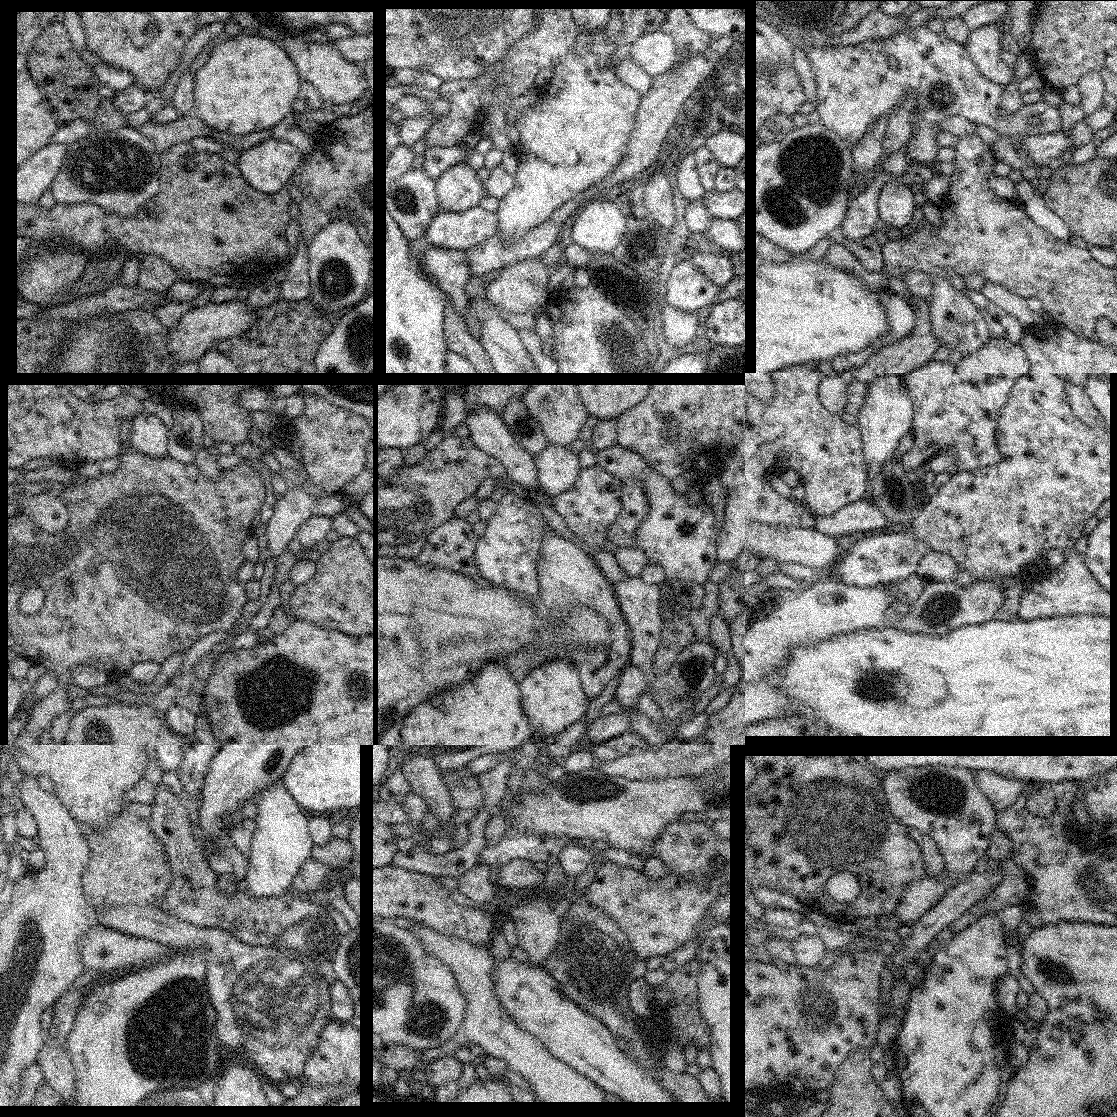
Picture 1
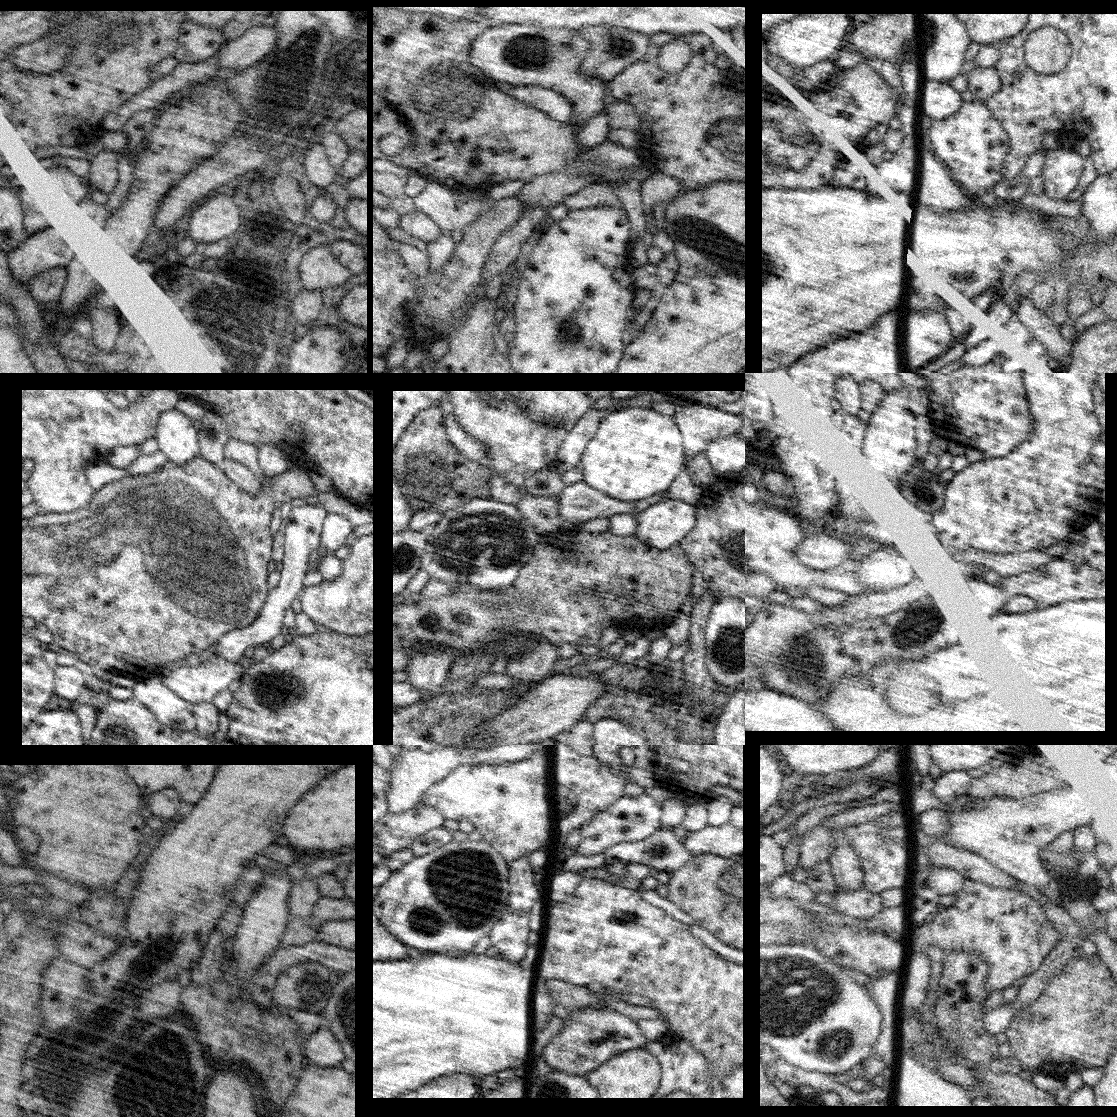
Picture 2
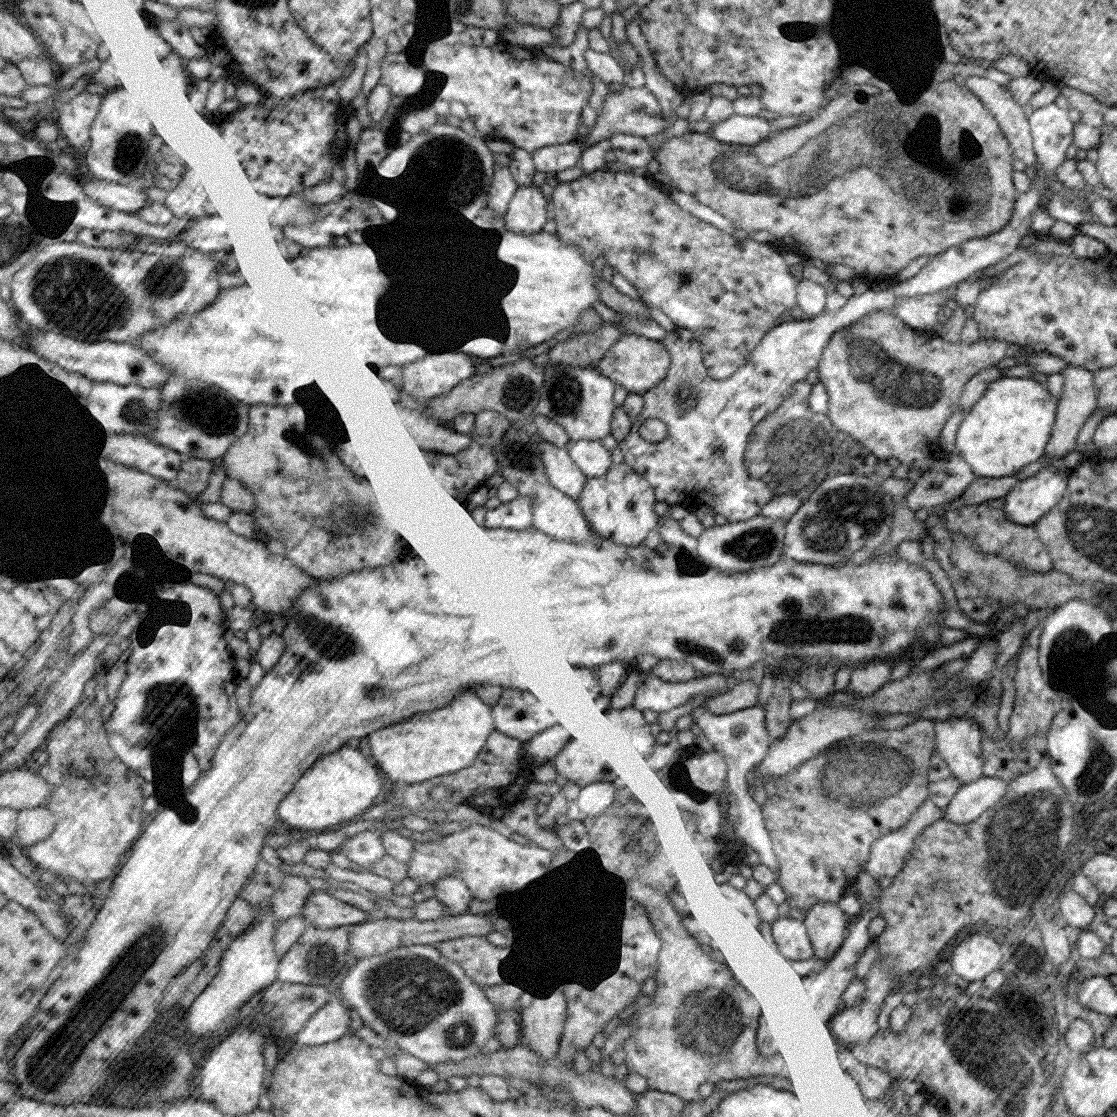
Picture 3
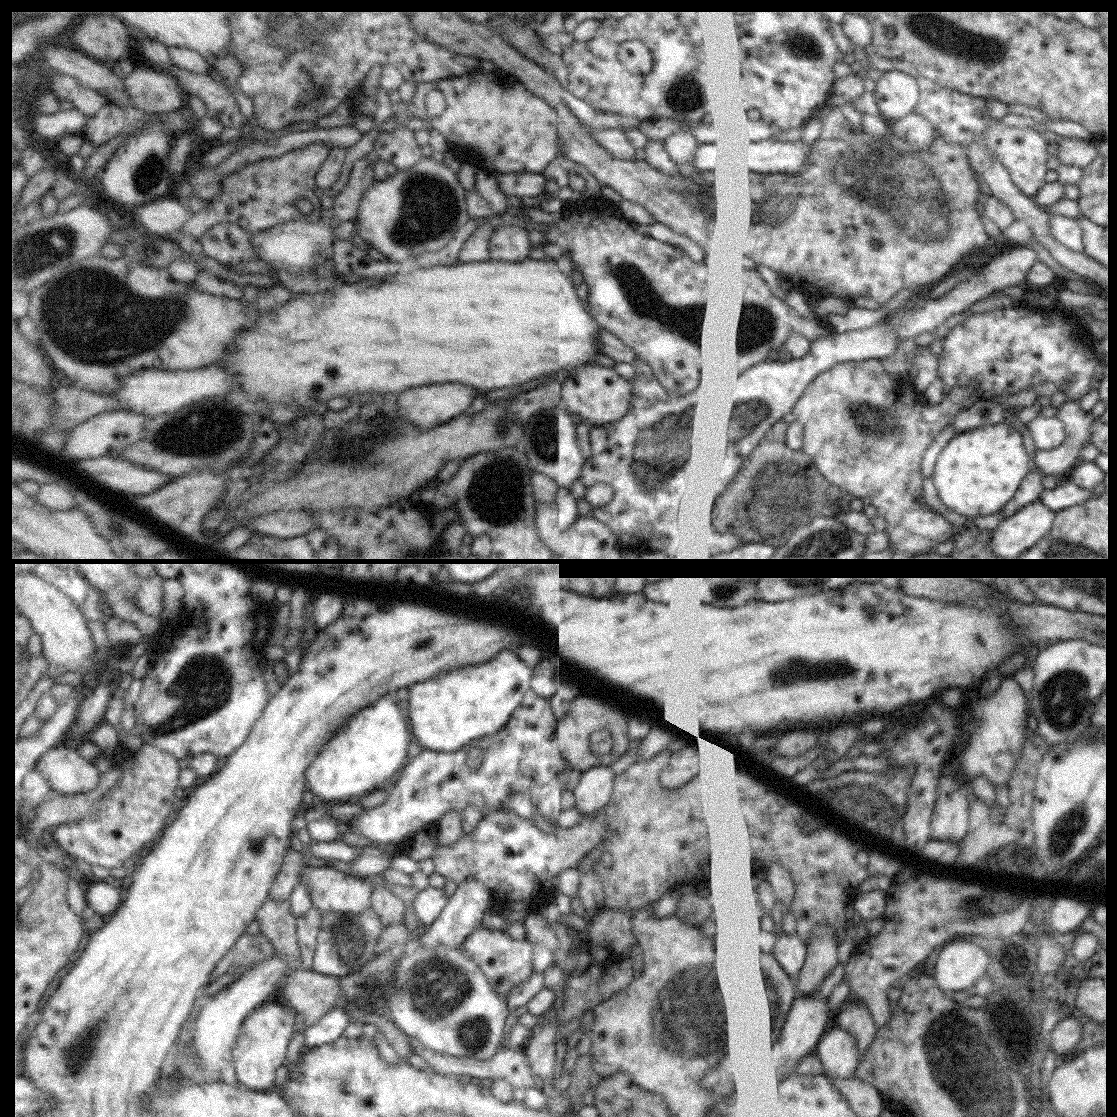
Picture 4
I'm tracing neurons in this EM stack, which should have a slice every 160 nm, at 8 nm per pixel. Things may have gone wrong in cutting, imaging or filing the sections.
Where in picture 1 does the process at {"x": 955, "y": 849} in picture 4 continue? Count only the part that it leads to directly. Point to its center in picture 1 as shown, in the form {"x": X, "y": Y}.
{"x": 655, "y": 53}

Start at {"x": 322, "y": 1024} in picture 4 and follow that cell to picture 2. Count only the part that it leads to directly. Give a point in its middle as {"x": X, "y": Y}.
{"x": 324, "y": 1050}

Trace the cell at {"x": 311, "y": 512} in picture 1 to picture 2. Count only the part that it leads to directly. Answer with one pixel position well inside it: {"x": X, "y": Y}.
{"x": 303, "y": 530}

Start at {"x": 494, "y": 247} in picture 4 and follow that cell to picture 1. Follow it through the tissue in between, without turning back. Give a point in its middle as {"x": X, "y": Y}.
{"x": 897, "y": 203}

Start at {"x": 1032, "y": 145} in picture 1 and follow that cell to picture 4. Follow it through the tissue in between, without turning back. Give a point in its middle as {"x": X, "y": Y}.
{"x": 788, "y": 157}

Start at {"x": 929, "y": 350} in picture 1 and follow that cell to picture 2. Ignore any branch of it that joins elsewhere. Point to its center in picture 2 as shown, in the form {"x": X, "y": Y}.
{"x": 900, "y": 36}

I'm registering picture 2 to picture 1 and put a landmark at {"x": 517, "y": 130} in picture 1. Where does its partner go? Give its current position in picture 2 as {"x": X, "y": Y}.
{"x": 125, "y": 126}

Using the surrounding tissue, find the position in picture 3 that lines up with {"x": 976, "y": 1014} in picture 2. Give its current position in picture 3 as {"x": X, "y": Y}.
{"x": 605, "y": 1022}

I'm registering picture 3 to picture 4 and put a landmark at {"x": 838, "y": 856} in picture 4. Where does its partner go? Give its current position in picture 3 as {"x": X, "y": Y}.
{"x": 835, "y": 859}

